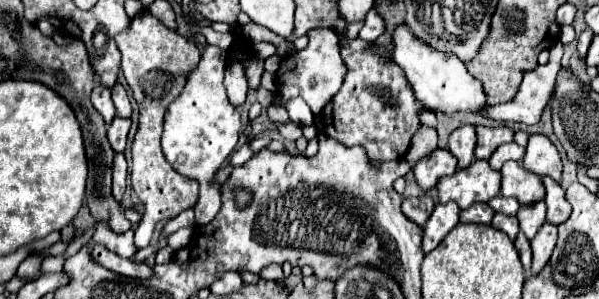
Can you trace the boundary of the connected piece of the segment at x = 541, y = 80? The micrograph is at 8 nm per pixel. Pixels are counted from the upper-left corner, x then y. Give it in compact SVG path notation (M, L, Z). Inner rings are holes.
M557 41L549 49L549 53L551 53L551 57L549 57L547 65L537 65L537 69L525 73L527 81L521 83L519 95L509 103L489 107L487 117L493 117L497 121L519 121L519 123L527 123L527 125L533 125L539 121L543 107L551 99L551 93L555 87L555 77L561 69L563 43Z

